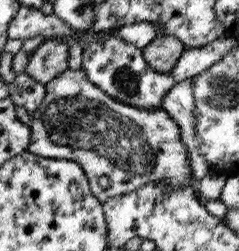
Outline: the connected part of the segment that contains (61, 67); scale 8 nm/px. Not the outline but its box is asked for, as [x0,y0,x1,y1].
[24,39,70,84]

